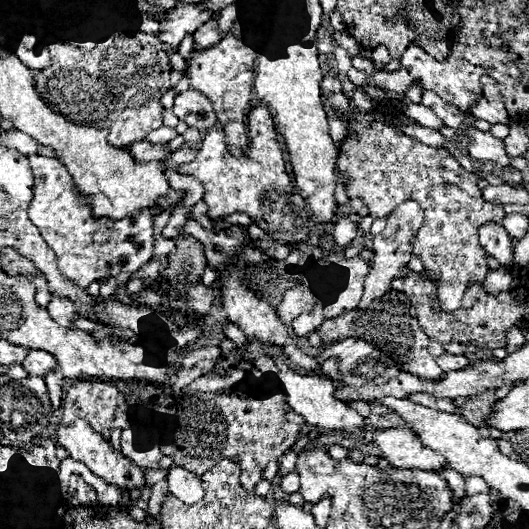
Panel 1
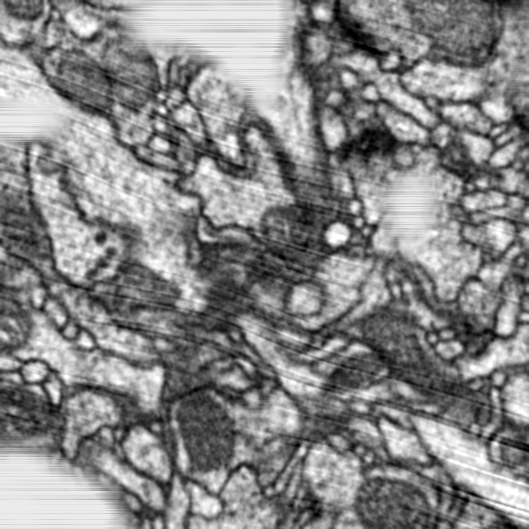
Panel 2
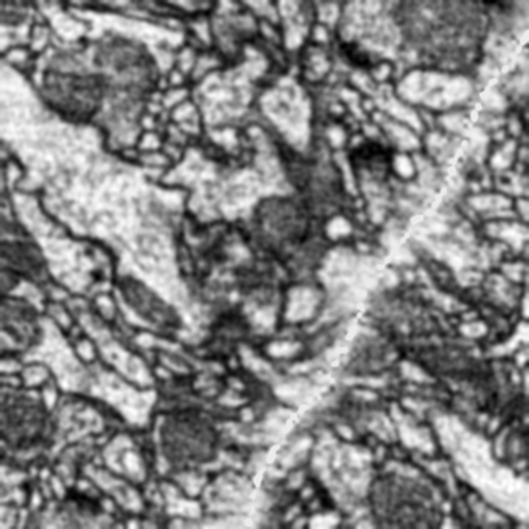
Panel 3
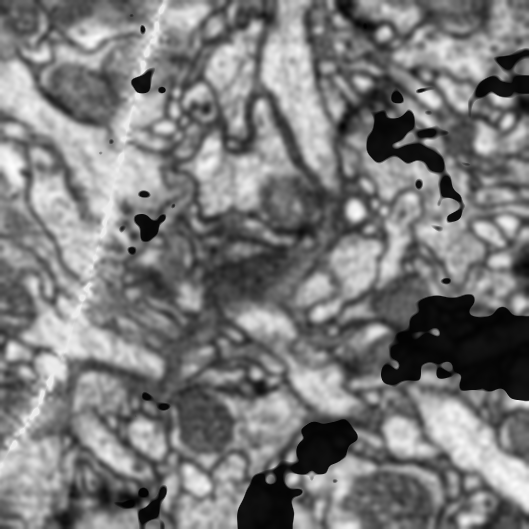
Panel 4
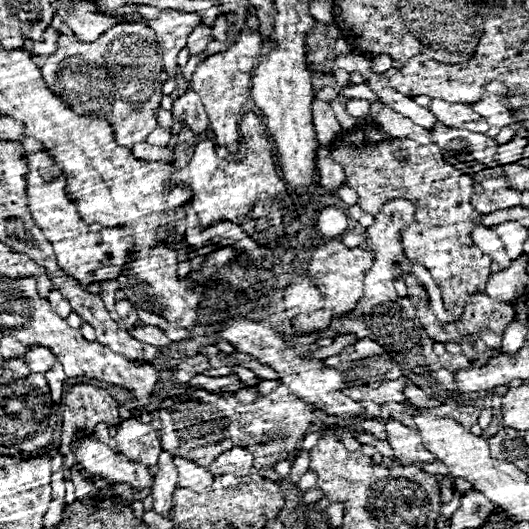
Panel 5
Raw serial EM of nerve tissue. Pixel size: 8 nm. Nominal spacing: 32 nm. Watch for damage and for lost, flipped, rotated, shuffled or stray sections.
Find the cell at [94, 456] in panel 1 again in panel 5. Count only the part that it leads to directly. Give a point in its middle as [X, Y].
[96, 458]

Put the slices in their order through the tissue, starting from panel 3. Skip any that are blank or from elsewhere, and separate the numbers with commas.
3, 2, 5, 4, 1

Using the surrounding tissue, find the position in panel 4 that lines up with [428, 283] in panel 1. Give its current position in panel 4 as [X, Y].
[434, 262]

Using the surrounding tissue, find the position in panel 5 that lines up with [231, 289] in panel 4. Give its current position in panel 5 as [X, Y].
[218, 301]

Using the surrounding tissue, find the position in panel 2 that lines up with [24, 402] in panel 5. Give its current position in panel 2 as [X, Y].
[23, 406]

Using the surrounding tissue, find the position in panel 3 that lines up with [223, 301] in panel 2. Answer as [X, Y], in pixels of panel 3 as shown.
[219, 326]

